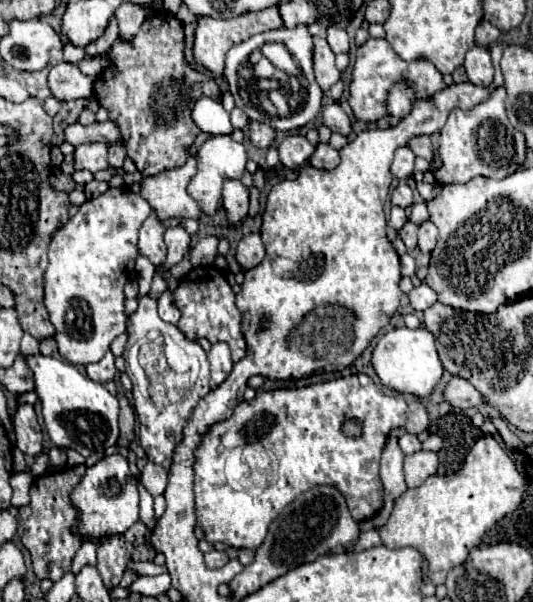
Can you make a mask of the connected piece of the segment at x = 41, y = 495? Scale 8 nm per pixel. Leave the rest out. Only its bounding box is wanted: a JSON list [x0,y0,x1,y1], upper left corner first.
[19,466,85,582]

